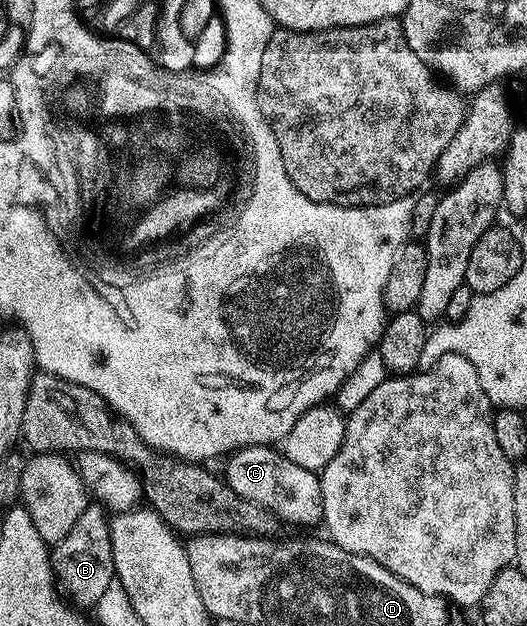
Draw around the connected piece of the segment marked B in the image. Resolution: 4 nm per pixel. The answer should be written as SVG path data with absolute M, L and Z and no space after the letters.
M89 502L77 521L73 523L67 536L61 539L52 551L54 575L62 589L74 598L73 602L76 605L95 607L109 586L109 582L116 577L110 526L111 518L105 506L99 502Z

